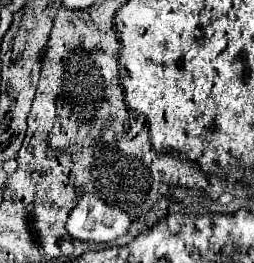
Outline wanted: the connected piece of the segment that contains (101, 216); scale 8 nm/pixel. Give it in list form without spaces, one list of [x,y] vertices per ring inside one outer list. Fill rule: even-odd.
[[[84,195],[70,213],[68,233],[80,243],[108,243],[130,231],[132,219],[126,211],[106,205],[100,197]]]

